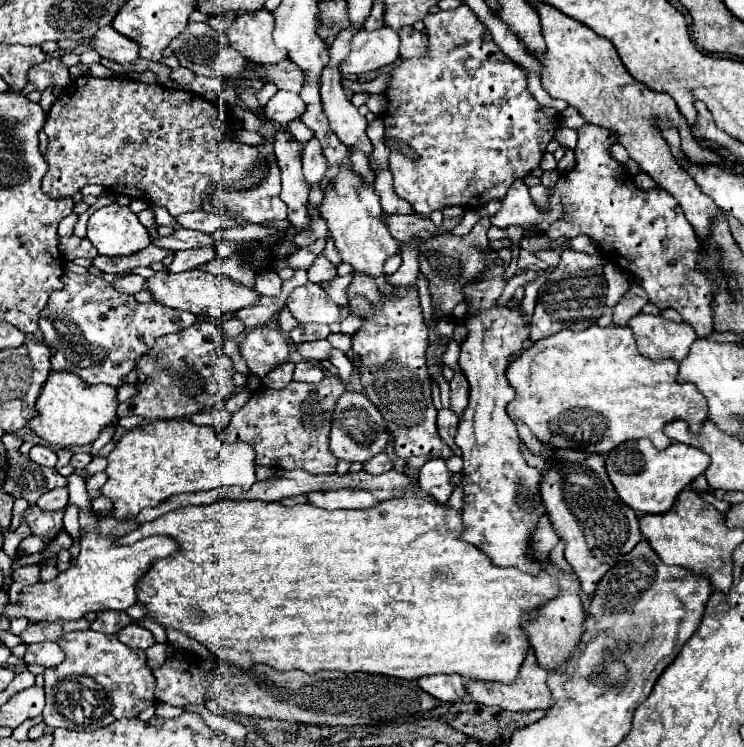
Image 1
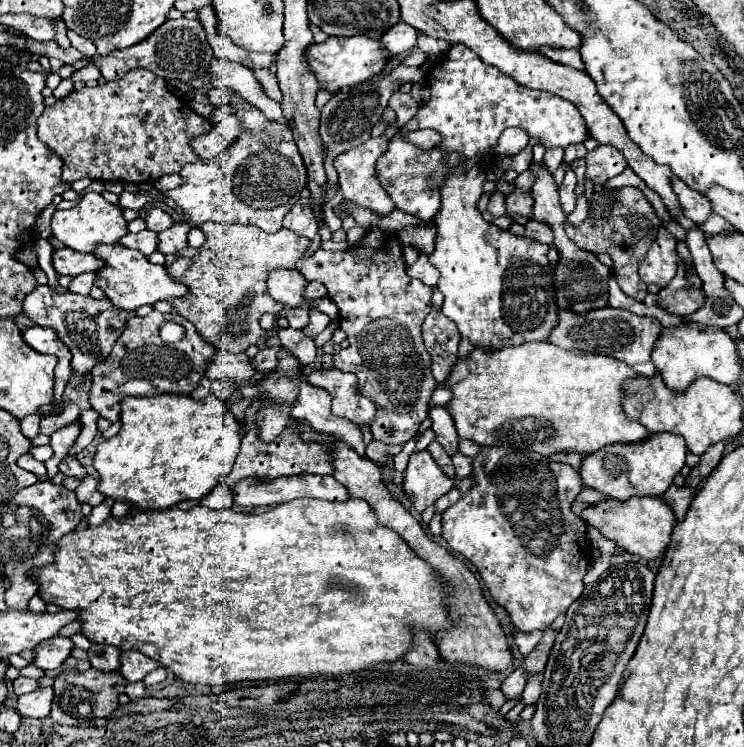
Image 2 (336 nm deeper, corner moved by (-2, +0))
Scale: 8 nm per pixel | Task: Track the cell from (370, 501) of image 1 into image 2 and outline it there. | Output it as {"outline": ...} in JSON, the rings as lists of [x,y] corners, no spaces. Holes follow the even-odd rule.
{"outline":[[[296,475],[296,477],[280,477],[274,479],[270,483],[262,483],[258,479],[248,479],[248,481],[240,481],[240,485],[236,485],[234,493],[234,503],[242,505],[242,507],[260,507],[260,505],[280,505],[292,499],[302,499],[302,497],[310,497],[310,499],[324,499],[324,501],[348,501],[348,489],[344,485],[340,485],[334,477],[322,477],[322,475]]]}

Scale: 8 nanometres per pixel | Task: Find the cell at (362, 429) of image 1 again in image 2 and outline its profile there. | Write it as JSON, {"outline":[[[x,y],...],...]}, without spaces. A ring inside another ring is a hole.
{"outline":[[[320,369],[308,375],[308,383],[322,387],[332,397],[332,415],[344,417],[354,425],[370,425],[376,417],[376,405],[358,391],[356,375],[340,369]]]}

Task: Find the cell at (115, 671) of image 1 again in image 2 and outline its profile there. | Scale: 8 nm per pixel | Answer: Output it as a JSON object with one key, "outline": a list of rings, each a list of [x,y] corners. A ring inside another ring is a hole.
{"outline":[[[90,667],[88,671],[78,669],[64,669],[60,675],[54,677],[54,701],[52,701],[52,713],[50,717],[58,725],[78,725],[86,727],[94,719],[110,717],[118,709],[118,697],[124,693],[126,679],[118,671],[100,671]]]}

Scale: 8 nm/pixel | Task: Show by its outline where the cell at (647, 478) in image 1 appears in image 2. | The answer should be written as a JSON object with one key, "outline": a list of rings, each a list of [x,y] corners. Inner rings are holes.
{"outline":[[[658,433],[650,435],[644,443],[628,443],[628,445],[606,445],[596,453],[584,457],[584,465],[580,469],[580,477],[584,485],[612,497],[618,501],[626,501],[632,495],[664,495],[672,485],[672,479],[684,467],[686,457],[686,441],[680,435]]]}

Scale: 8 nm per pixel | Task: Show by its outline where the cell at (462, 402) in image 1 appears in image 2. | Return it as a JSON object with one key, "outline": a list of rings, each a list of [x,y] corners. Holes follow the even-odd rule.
{"outline":[[[432,309],[422,323],[422,337],[428,353],[432,355],[432,375],[442,385],[448,381],[452,367],[458,361],[460,333],[442,311]]]}

